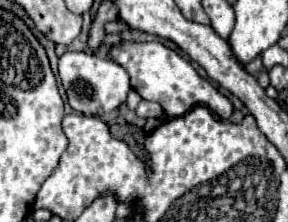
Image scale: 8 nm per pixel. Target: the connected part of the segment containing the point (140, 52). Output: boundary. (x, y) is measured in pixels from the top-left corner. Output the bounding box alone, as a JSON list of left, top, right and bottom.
[107,40,233,120]

